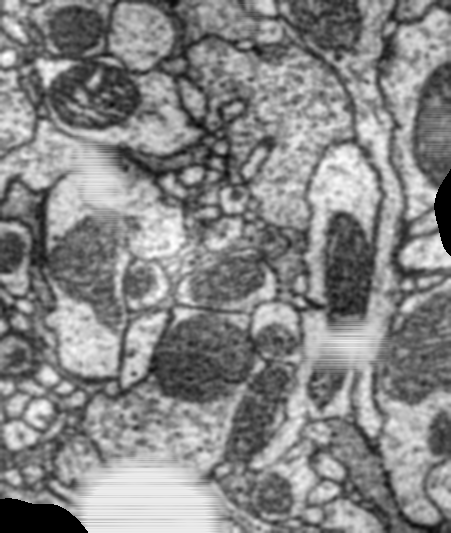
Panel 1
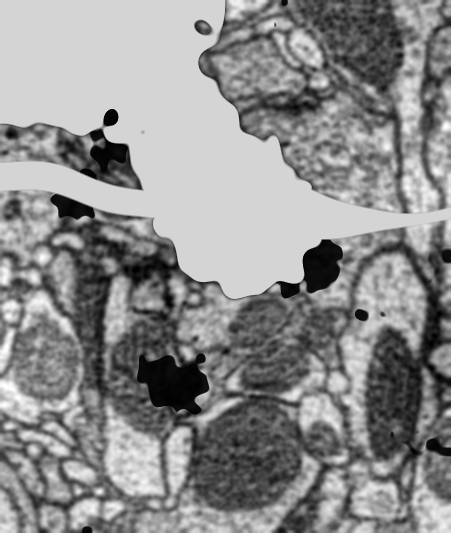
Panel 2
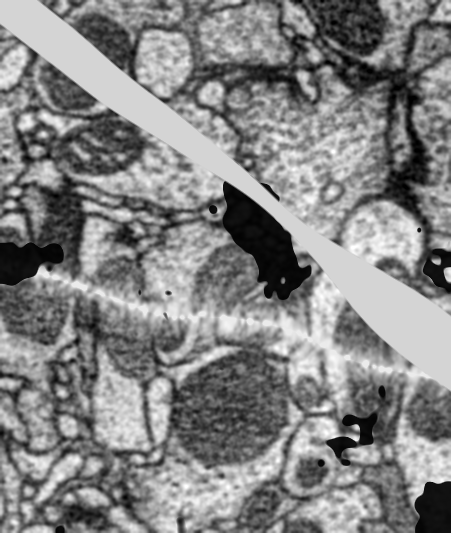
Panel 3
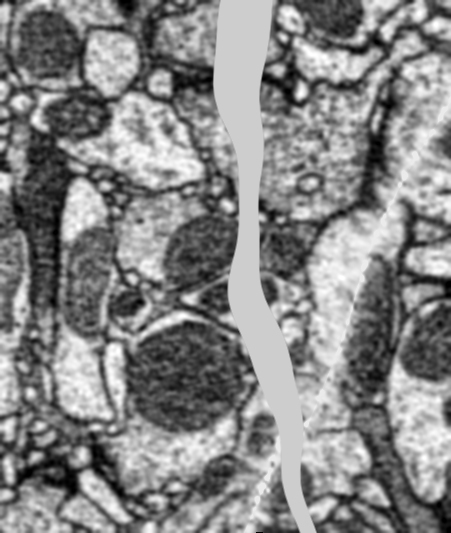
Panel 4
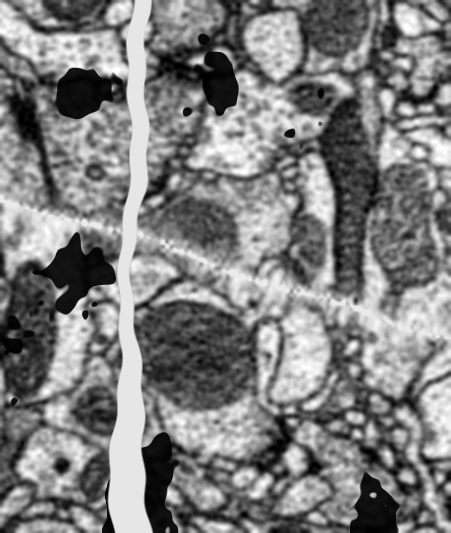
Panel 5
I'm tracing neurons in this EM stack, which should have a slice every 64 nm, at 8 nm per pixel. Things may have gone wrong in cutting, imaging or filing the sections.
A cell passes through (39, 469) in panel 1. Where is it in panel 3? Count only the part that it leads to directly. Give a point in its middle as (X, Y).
(45, 532)

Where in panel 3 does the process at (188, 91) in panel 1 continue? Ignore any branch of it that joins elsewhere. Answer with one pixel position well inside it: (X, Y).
(213, 91)

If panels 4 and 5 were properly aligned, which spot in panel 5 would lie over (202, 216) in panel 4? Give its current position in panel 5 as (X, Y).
(198, 199)

